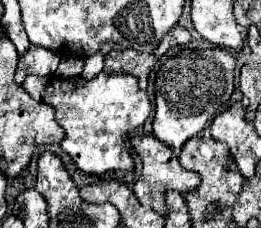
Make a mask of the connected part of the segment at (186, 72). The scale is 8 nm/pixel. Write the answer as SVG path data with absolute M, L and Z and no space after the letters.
M184 47L180 51L176 51L174 55L166 57L154 79L154 95L156 95L154 97L156 113L154 113L154 121L152 121L154 137L158 137L162 143L166 143L174 153L178 153L190 137L196 137L214 119L214 115L218 115L226 107L226 103L234 91L234 65L236 65L234 55L220 47L212 47L212 49Z

